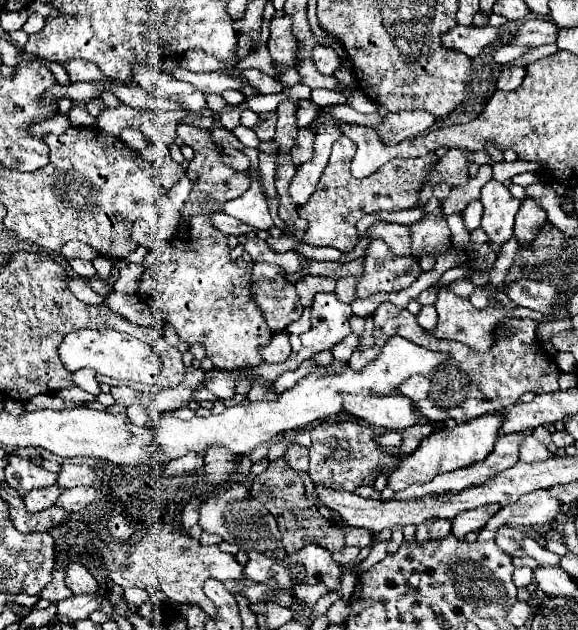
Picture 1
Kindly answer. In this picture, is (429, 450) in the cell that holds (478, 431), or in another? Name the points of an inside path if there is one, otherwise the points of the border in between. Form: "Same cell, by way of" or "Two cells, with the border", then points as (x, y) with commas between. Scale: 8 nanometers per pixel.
Same cell, by way of (456, 451)

